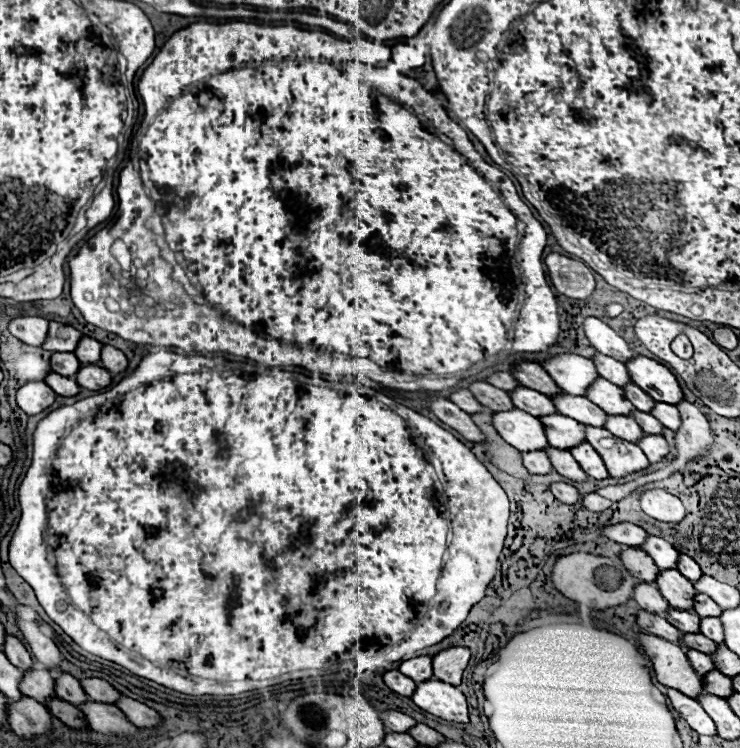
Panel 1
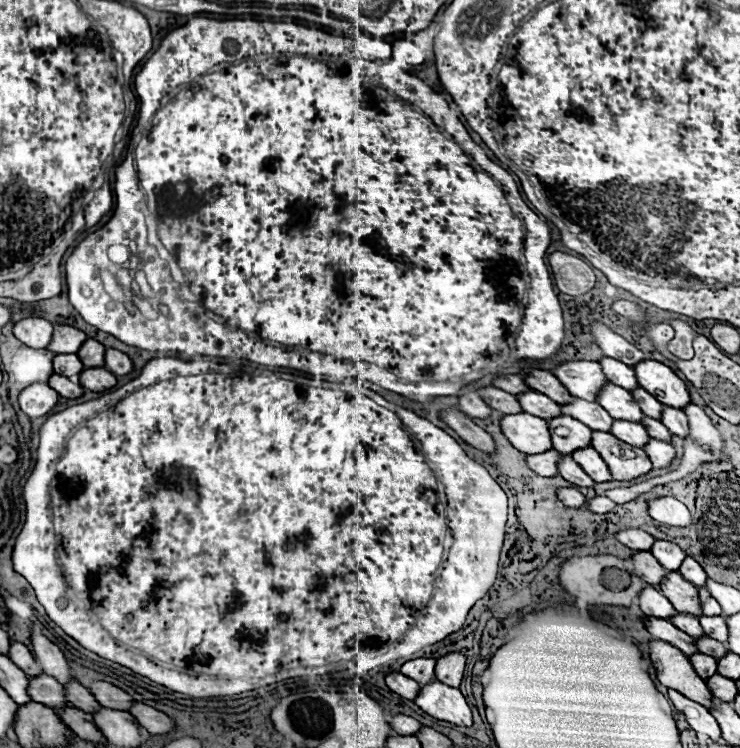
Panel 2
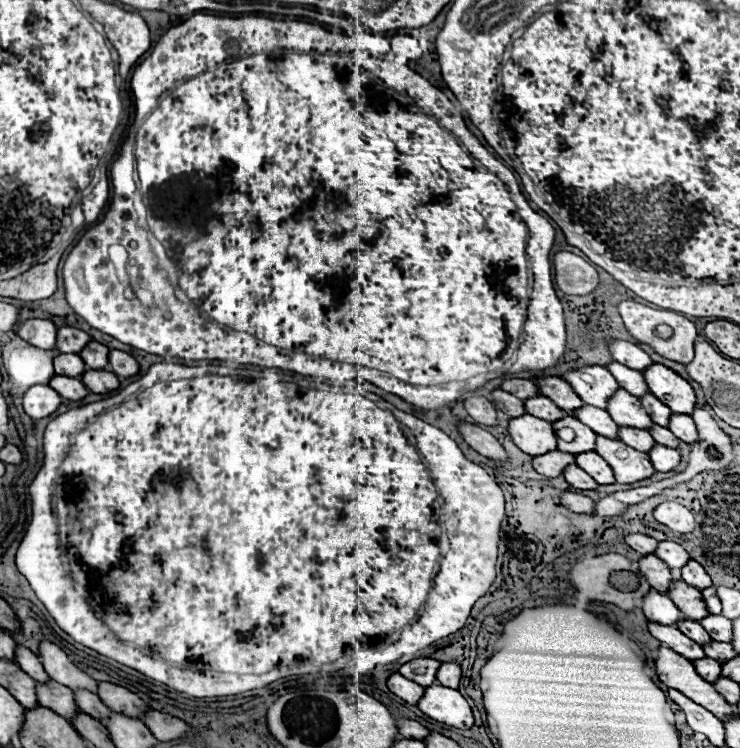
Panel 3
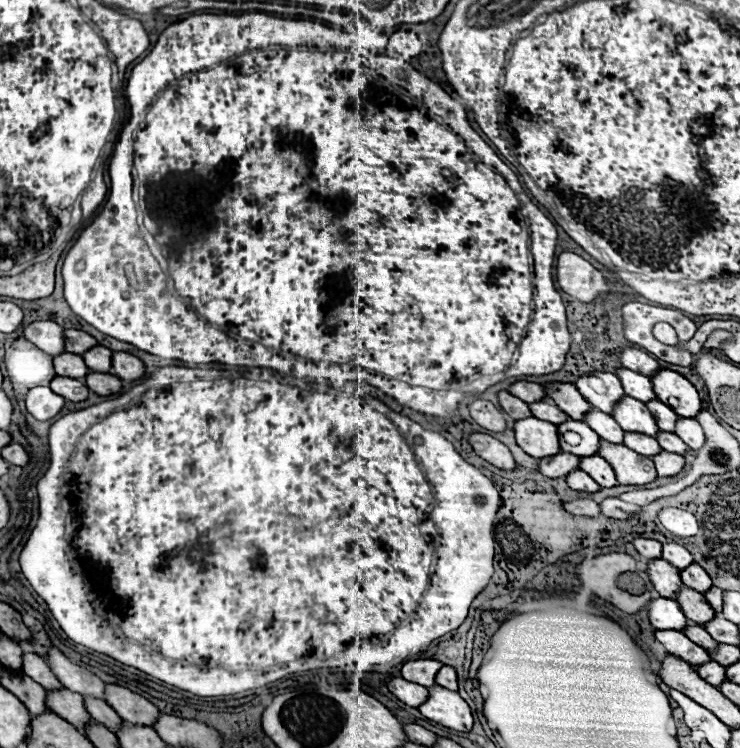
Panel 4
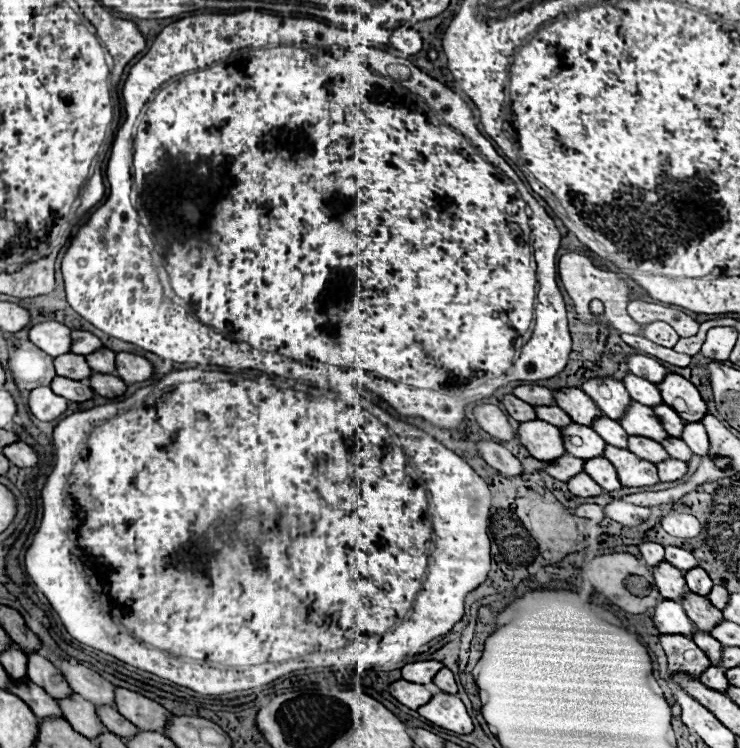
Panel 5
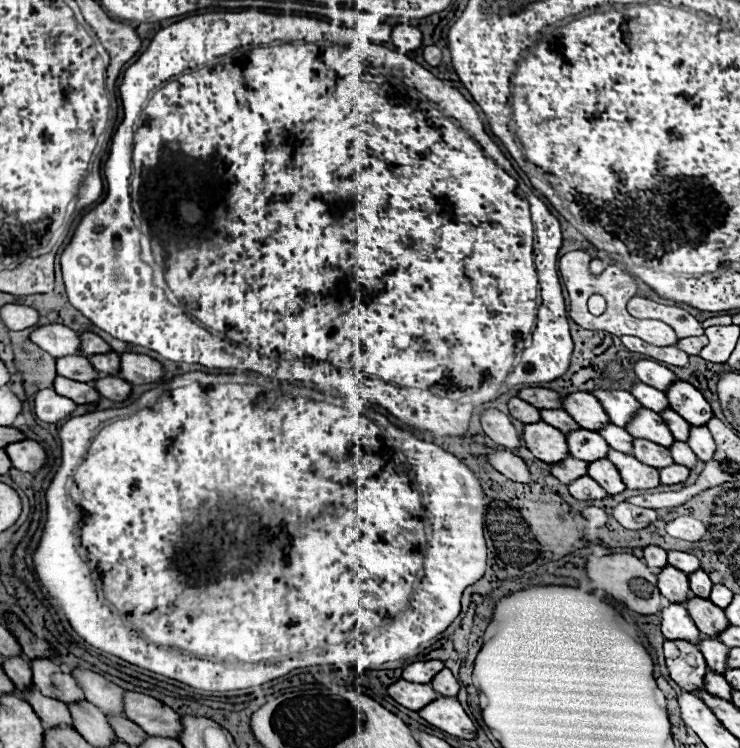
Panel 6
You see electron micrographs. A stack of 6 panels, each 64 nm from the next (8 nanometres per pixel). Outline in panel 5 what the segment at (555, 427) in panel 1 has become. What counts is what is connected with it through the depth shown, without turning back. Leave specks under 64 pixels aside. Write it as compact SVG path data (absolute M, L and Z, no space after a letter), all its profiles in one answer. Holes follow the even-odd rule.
M572 424L572 426L566 426L562 430L562 436L564 436L564 446L566 446L566 452L576 456L576 458L582 458L582 460L590 460L590 458L598 458L598 456L604 456L604 448L606 448L606 442L590 428L590 426L580 426L580 424ZM572 436L578 436L582 440L580 446L572 444L570 438Z

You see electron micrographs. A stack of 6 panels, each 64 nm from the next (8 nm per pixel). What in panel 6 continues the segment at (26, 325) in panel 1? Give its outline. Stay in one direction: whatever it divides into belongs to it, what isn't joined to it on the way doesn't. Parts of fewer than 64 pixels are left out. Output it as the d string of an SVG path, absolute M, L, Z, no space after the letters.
M62 324L40 326L38 330L32 332L30 340L36 342L42 350L52 354L54 358L82 354L80 352L80 344L82 344L80 334L68 326L62 326Z

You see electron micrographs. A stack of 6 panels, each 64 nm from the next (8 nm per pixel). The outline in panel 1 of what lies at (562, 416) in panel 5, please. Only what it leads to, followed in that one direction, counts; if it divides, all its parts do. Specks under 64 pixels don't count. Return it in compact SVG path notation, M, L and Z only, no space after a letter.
M520 386L520 390L510 392L510 398L512 398L516 408L520 408L520 410L524 410L528 414L536 414L538 418L544 416L544 414L556 414L554 402L548 396L536 392L536 390Z

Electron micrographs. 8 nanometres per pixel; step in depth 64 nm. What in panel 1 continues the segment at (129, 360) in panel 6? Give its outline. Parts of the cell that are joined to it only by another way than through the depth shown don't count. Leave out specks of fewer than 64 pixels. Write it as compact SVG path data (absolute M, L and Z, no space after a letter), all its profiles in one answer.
M104 346L100 364L102 364L102 368L106 368L112 374L120 374L128 368L128 358L120 350L116 350L112 346Z

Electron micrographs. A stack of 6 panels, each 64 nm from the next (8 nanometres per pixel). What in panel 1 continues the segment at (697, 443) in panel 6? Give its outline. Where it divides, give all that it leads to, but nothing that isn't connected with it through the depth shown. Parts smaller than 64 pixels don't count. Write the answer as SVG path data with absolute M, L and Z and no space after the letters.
M656 402L654 410L652 410L652 416L656 416L666 428L670 430L678 430L682 426L682 420L680 420L680 412L676 406L672 404L666 404L666 402Z

